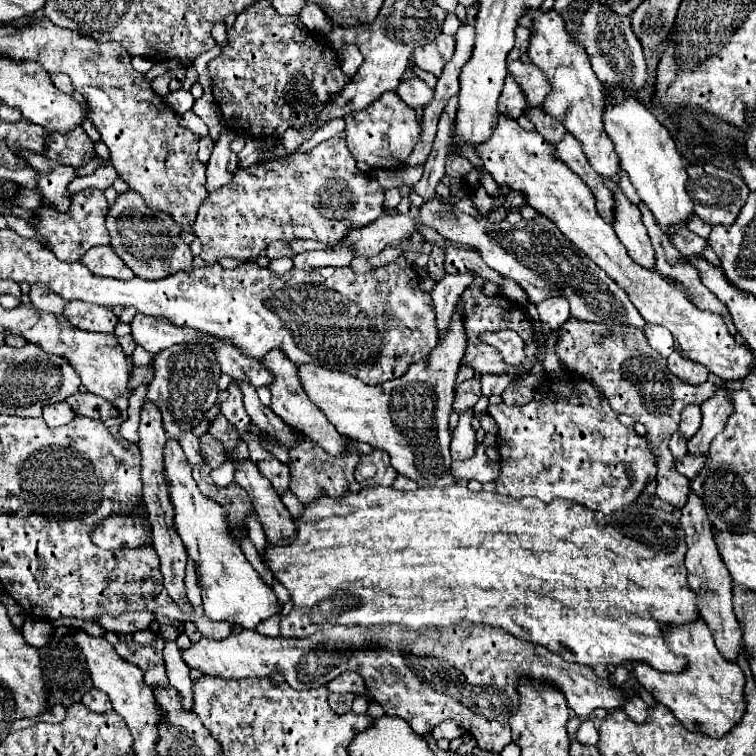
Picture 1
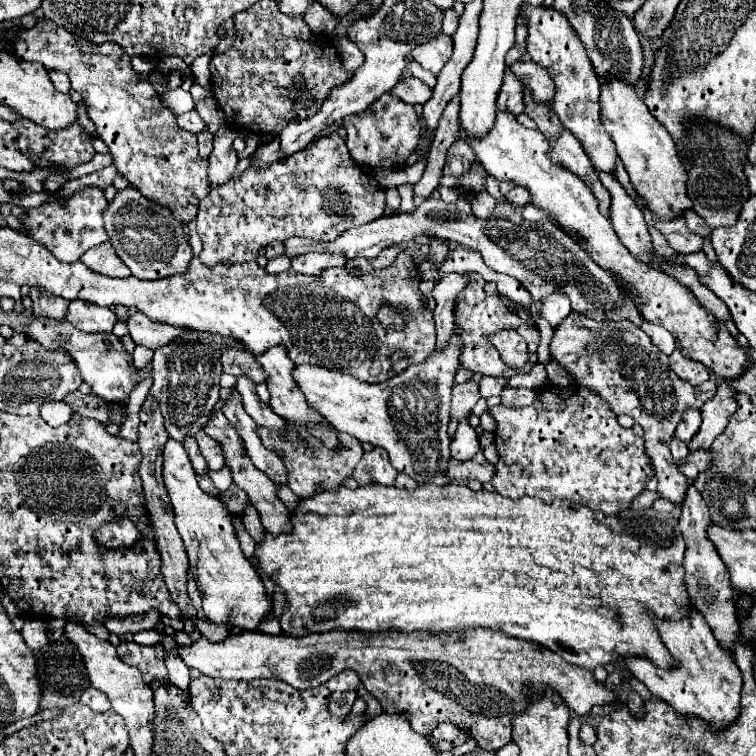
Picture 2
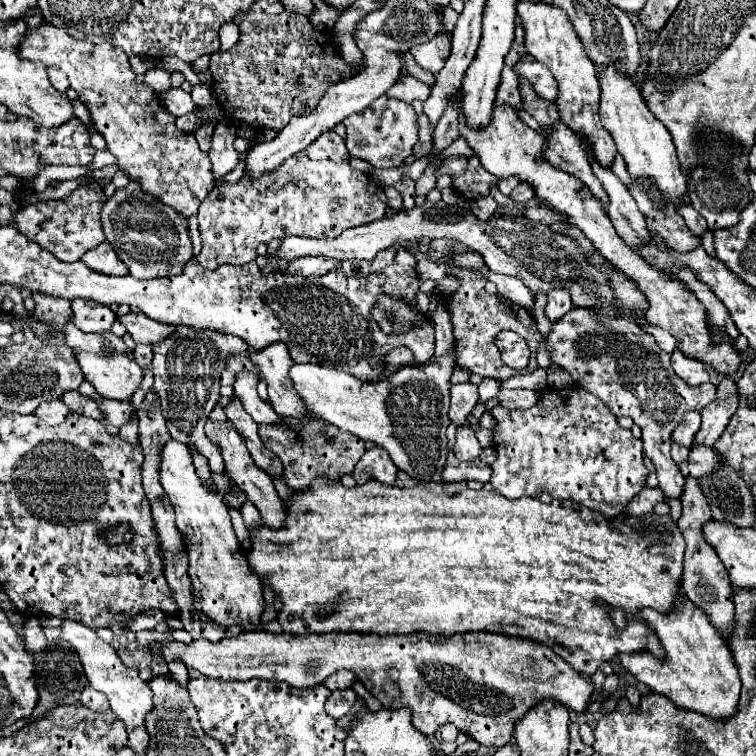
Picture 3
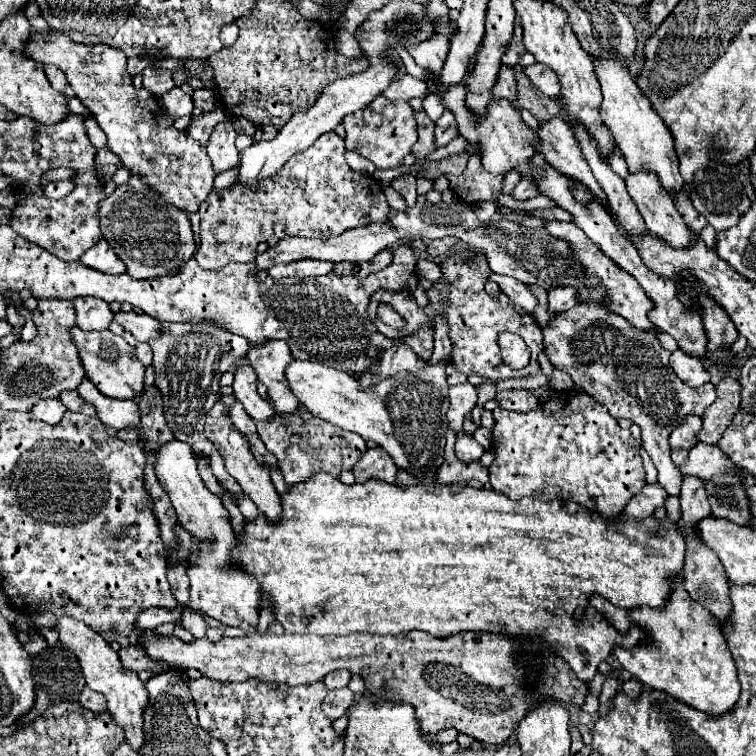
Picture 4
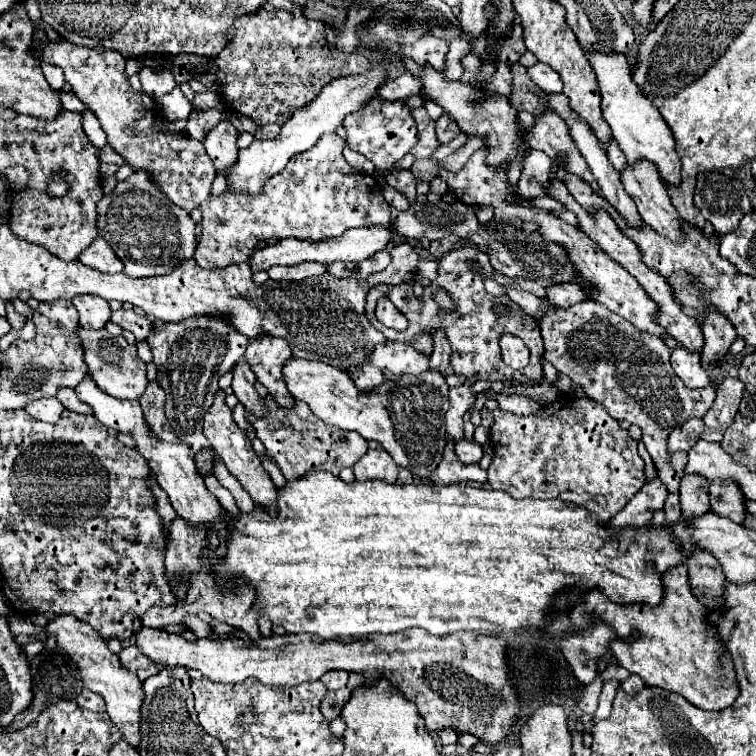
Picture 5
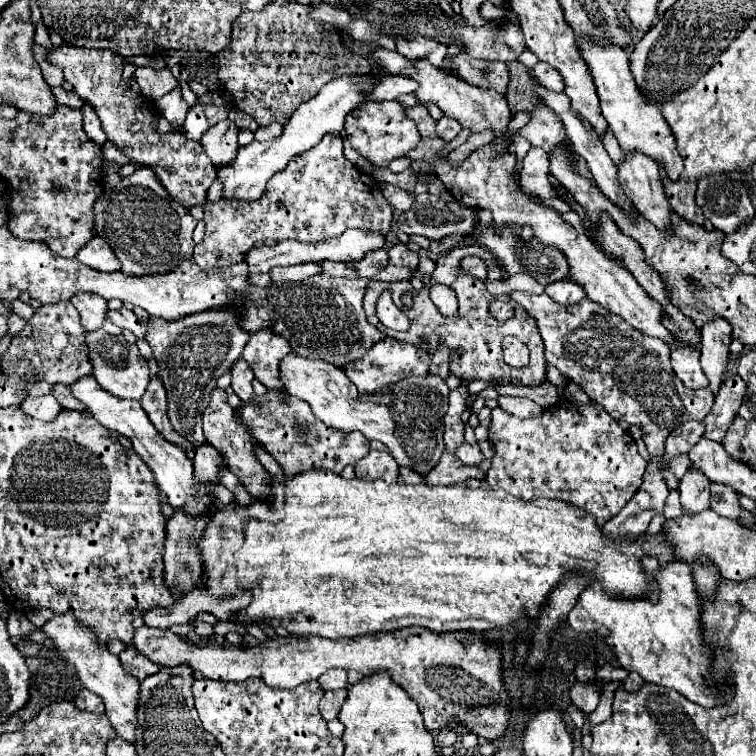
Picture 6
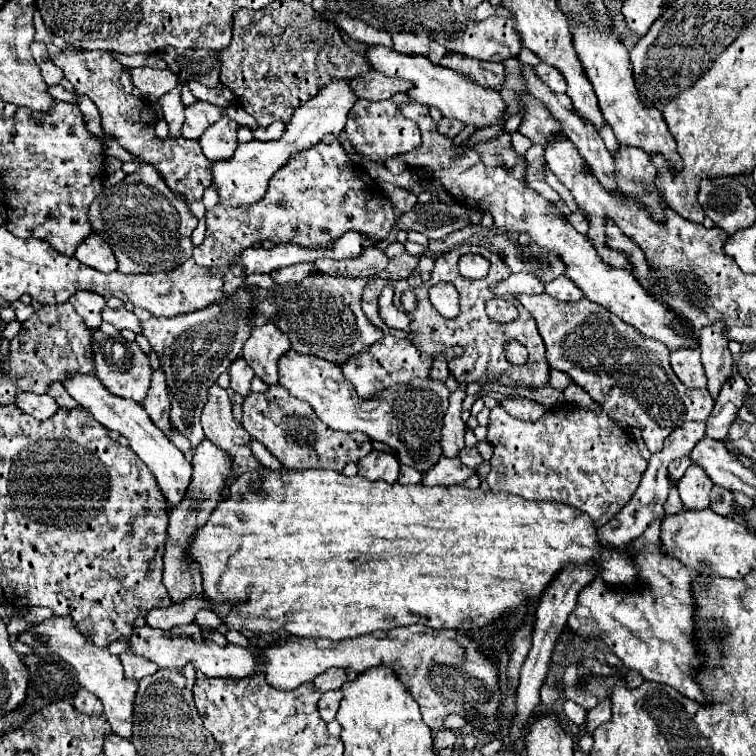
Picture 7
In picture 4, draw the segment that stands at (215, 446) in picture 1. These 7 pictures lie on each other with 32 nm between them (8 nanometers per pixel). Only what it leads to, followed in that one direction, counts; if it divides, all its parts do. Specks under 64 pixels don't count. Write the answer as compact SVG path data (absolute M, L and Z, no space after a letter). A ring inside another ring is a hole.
M184 322L184 324L162 324L164 332L158 338L152 338L148 344L154 352L154 368L156 368L156 386L164 396L164 416L168 426L172 428L176 440L188 442L194 454L206 454L210 458L212 474L224 484L224 488L238 498L238 508L242 516L256 516L256 504L244 494L240 484L230 478L226 472L222 456L214 450L214 446L202 434L204 416L210 412L216 396L220 394L218 380L224 372L232 368L236 360L242 360L248 350L248 340L244 336L236 336L222 326L216 324L198 324L198 322Z

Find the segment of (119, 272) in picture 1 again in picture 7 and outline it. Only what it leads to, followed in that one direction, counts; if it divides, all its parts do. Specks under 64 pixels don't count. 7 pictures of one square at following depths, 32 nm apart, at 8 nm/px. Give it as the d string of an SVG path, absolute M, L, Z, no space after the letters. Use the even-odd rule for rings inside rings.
M96 232L88 234L76 248L74 254L82 264L100 270L100 272L112 272L116 270L116 258L112 256L110 246L104 242L102 236L98 236Z

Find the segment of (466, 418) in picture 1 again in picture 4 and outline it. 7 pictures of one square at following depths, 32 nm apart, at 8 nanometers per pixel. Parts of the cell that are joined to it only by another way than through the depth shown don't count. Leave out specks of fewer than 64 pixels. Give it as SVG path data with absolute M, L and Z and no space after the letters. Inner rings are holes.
M464 432L456 438L456 456L462 460L462 462L476 462L480 460L480 456L484 454L484 448L472 438L472 436L466 436Z

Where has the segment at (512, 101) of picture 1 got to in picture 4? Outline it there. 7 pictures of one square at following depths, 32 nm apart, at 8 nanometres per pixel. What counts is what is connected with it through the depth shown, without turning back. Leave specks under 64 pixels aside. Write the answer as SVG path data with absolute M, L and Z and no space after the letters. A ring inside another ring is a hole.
M500 66L500 72L498 72L498 78L496 78L496 84L494 84L494 96L496 98L506 98L506 100L514 100L516 96L516 80L514 80L514 74L508 66Z

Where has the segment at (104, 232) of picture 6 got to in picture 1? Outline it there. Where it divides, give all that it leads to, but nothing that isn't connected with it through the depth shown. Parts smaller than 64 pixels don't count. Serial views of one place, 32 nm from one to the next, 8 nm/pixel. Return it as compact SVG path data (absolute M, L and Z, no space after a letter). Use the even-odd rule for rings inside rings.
M134 190L118 194L116 202L110 206L106 214L106 228L112 238L110 244L114 252L138 278L160 280L176 272L188 272L188 268L192 266L194 256L190 246L180 236L180 224L176 224L168 212L148 208L144 198Z

